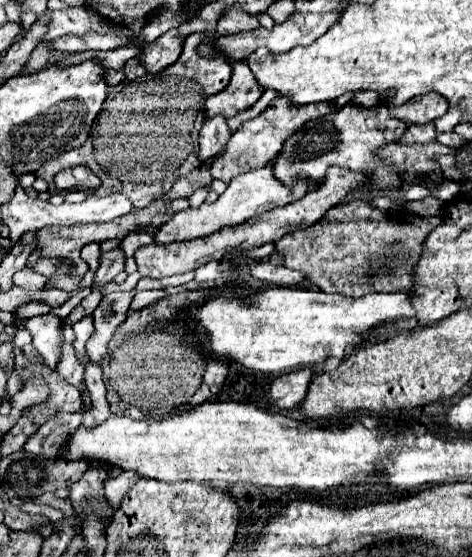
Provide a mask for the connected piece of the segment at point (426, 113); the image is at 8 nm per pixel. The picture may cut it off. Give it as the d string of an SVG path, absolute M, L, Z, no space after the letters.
M429 92L423 98L415 98L409 100L403 106L395 108L395 118L407 122L407 124L427 124L439 116L443 116L447 112L447 100L437 94L437 92Z

